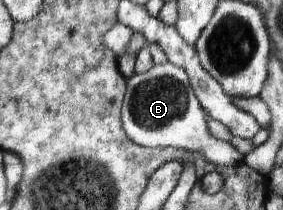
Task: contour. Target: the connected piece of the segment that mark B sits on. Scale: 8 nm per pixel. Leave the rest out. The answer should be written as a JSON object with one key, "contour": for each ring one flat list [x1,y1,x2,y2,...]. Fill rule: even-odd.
{"contour":[[168,61,154,64,150,70,128,78,128,89,123,97,122,122,124,131,140,146,202,152,210,163,219,166,244,162,244,156,230,142,223,142,210,134,206,113,187,73]]}

